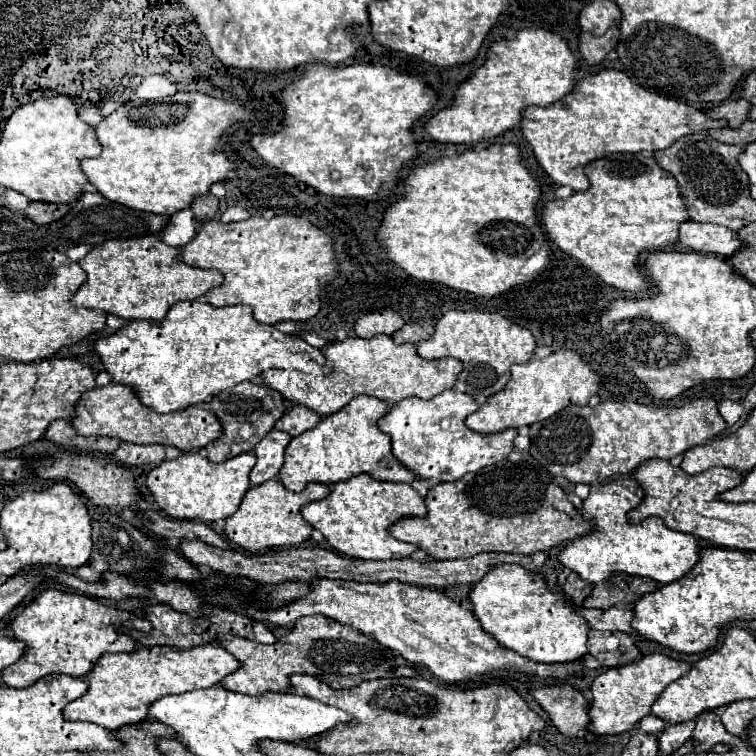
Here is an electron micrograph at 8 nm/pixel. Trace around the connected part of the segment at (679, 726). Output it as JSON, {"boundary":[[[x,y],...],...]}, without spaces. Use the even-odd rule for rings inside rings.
{"boundary":[[[684,721],[684,723],[672,723],[664,733],[658,737],[660,741],[660,755],[670,755],[676,749],[680,749],[694,731],[694,721]]]}

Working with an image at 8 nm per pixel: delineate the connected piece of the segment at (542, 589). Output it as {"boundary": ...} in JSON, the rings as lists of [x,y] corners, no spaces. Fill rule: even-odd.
{"boundary":[[[492,565],[492,569],[470,591],[472,611],[482,629],[510,649],[536,663],[572,663],[582,659],[588,639],[588,625],[562,599],[548,591],[542,577],[528,573],[520,565]]]}

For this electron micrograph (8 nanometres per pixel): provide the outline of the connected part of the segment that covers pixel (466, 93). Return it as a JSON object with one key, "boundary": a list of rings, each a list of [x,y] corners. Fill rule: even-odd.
{"boundary":[[[522,29],[514,39],[492,41],[486,59],[454,91],[448,107],[424,123],[424,131],[440,143],[476,143],[504,133],[520,123],[520,111],[528,105],[546,107],[574,85],[576,57],[560,35],[544,29]]]}

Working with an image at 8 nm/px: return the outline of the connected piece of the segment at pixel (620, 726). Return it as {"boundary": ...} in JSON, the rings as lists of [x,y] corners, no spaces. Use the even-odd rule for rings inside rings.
{"boundary":[[[660,653],[646,655],[622,667],[606,669],[594,679],[590,687],[592,699],[588,707],[588,717],[590,717],[588,731],[594,735],[622,735],[634,729],[642,717],[650,715],[650,705],[658,697],[658,693],[662,693],[662,689],[670,681],[676,681],[676,677],[684,675],[688,669],[690,669],[688,663],[670,659]]]}

